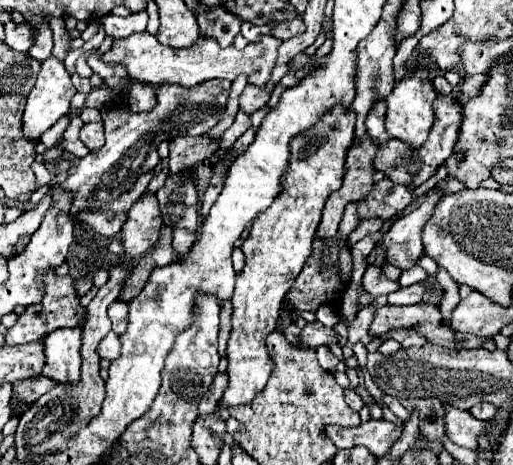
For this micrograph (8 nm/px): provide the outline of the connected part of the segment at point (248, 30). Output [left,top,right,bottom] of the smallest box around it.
[240,23,272,43]

